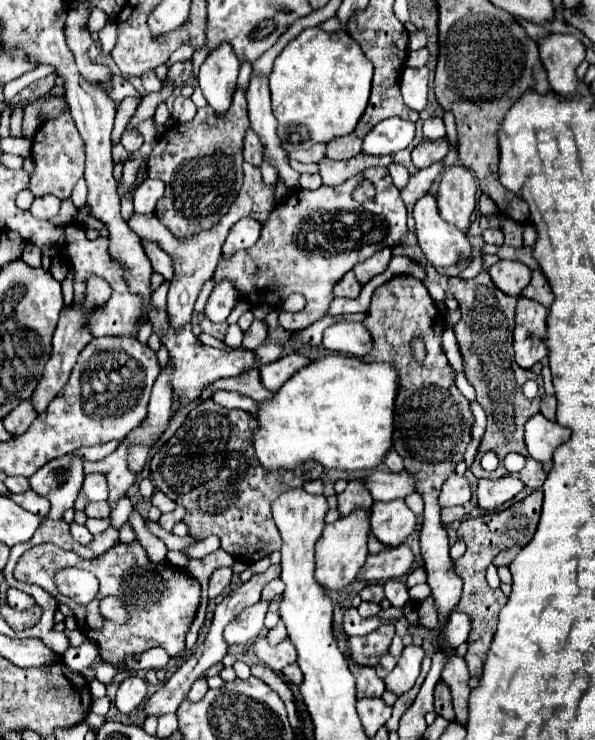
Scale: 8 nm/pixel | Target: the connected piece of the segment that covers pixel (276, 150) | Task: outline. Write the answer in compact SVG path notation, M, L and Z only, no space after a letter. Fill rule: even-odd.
M252 74L246 90L248 100L248 116L250 126L254 132L262 138L262 144L266 146L264 158L270 160L278 168L278 176L284 180L286 186L298 188L298 172L288 166L288 154L282 150L280 140L276 136L276 118L270 108L270 88L268 88L268 76Z

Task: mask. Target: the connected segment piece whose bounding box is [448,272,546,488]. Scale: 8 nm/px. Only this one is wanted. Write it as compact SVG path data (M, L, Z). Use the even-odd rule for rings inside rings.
M480 272L476 276L476 280L470 280L470 282L466 282L460 276L448 278L448 288L454 294L454 298L458 300L460 312L462 312L462 320L454 326L454 334L458 338L458 346L460 346L460 352L464 356L466 378L474 386L476 400L484 406L486 416L488 416L488 428L486 428L486 434L480 442L478 456L492 450L500 458L500 466L494 472L482 470L482 466L480 466L482 458L476 458L476 462L472 464L470 470L476 478L494 480L494 478L508 476L510 472L504 468L502 460L508 452L518 452L518 454L526 456L526 466L520 472L516 472L514 478L520 478L528 488L540 488L546 480L546 474L542 470L542 464L532 460L526 452L524 424L528 422L530 416L540 412L540 402L542 402L540 396L544 394L544 384L542 384L540 374L534 374L532 370L522 370L514 362L512 330L514 330L514 310L516 310L518 298L506 296L502 290L498 290L494 286L494 282L490 280L488 272ZM530 378L538 380L538 384L540 384L540 396L534 398L534 400L526 400L524 394L522 394L522 384Z

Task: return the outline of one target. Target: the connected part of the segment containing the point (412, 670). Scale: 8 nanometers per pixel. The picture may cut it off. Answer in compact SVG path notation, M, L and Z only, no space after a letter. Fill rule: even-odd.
M414 644L406 646L402 656L400 656L400 660L398 660L398 664L394 666L394 670L384 678L386 690L394 692L396 696L408 692L414 686L414 682L416 682L416 678L420 674L422 658L424 658L424 650L422 648L418 648Z

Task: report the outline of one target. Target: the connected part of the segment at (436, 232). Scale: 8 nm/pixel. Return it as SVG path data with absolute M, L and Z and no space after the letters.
M426 192L414 206L418 246L428 264L446 268L470 256L470 242L466 234L446 224L436 208L436 196Z

